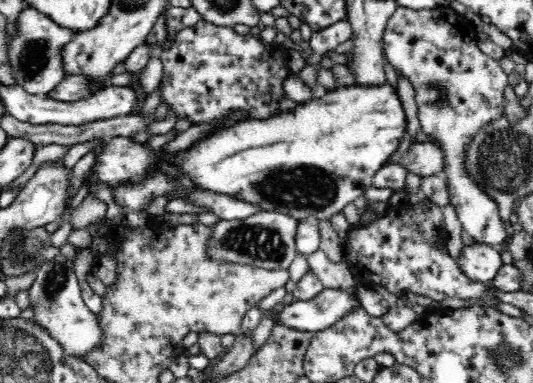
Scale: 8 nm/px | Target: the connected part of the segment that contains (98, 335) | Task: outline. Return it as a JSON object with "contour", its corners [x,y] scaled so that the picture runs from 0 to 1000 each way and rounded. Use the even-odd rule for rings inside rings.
{"contour":[[[111,663],[73,692],[66,715],[69,723],[53,752],[56,794],[68,804],[60,836],[88,859],[92,875],[120,906],[128,930],[156,940],[163,924],[182,914],[182,903],[189,903],[195,872],[184,843],[184,822],[167,812],[152,781],[152,752],[137,708],[137,681]]]}

